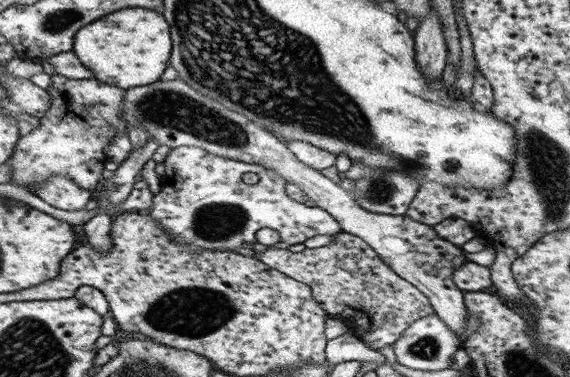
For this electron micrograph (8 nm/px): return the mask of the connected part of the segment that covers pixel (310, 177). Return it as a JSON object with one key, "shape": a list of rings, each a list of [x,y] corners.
{"shape":[[[158,79],[144,86],[125,89],[119,116],[124,118],[126,130],[128,127],[141,126],[157,144],[164,144],[170,149],[196,146],[222,158],[257,164],[266,170],[275,171],[286,183],[298,187],[314,206],[325,210],[338,224],[340,231],[360,238],[374,249],[392,272],[413,284],[429,301],[433,313],[450,332],[457,338],[464,334],[467,326],[464,292],[458,290],[452,282],[451,272],[467,259],[461,248],[438,238],[432,226],[414,222],[406,215],[376,214],[358,207],[349,192],[299,162],[280,138],[252,124],[252,121],[236,111],[228,110],[219,102],[197,93],[181,80]]]}

